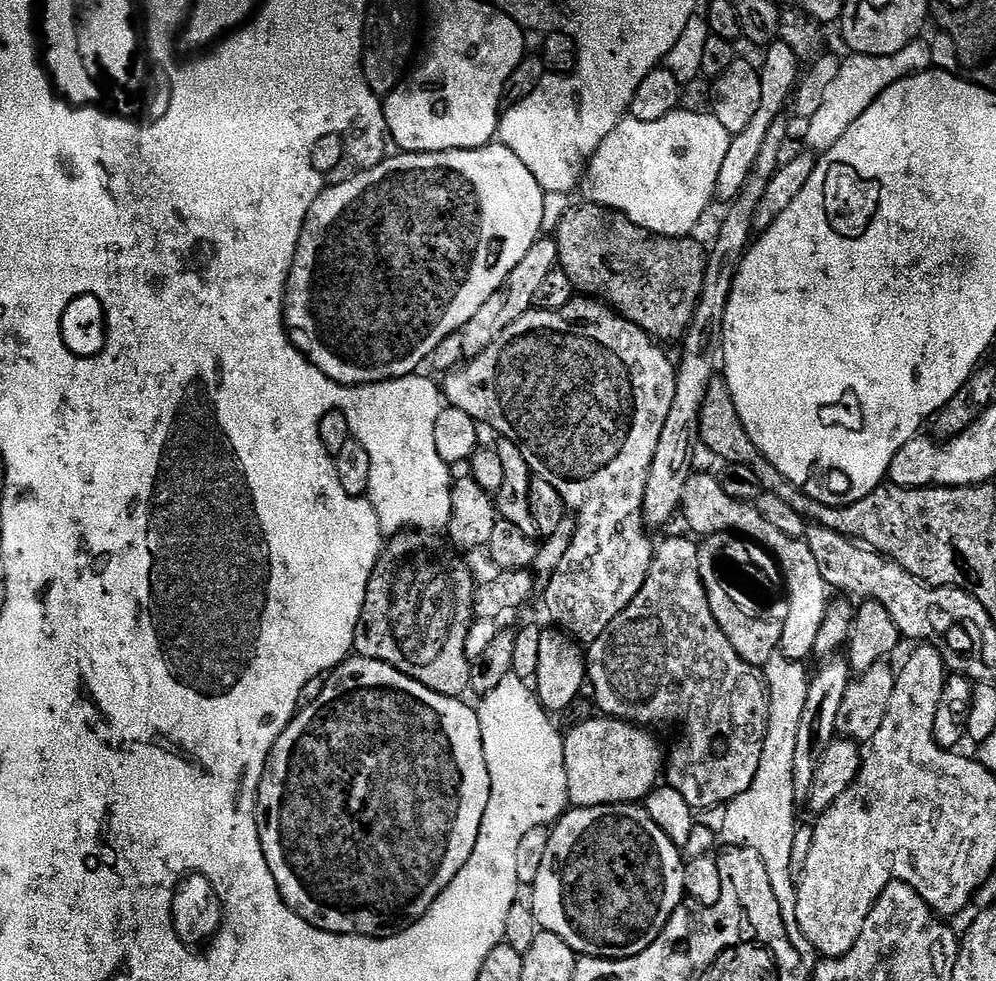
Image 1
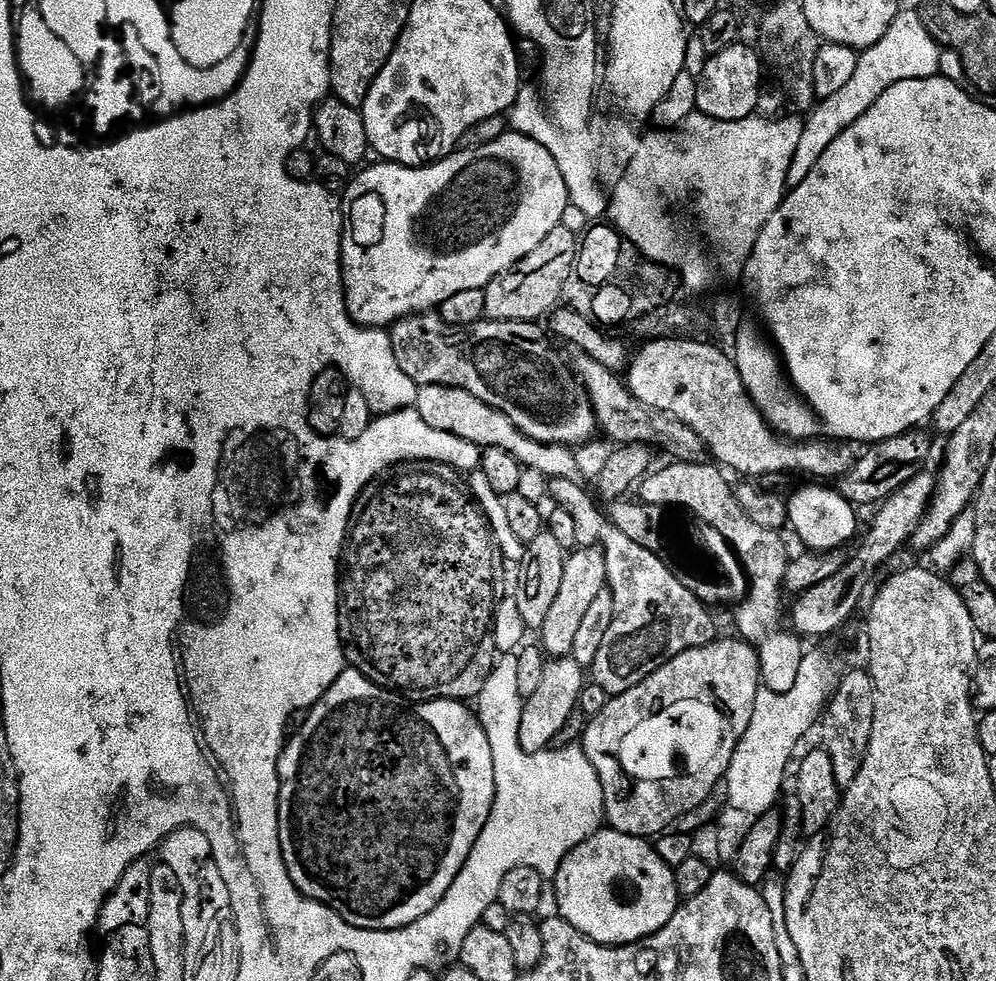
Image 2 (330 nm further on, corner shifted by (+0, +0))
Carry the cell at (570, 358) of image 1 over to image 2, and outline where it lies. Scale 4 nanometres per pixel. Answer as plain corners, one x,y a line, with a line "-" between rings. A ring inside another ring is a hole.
417,314
407,316
404,320
391,325
390,335
394,346
394,358
398,358
402,374
406,374
406,378
410,378
416,385
433,384
466,390
474,394
474,398
482,398
486,406
494,406
494,410
506,414
506,418
510,418
510,422
514,422
514,426
518,426
518,430
522,430
526,438
534,438
534,442
565,446
586,444
598,432
592,403
582,391
565,357
563,360
548,345
549,337
543,327
539,328
540,326
539,323
526,320
485,318
465,328
452,328
439,314

